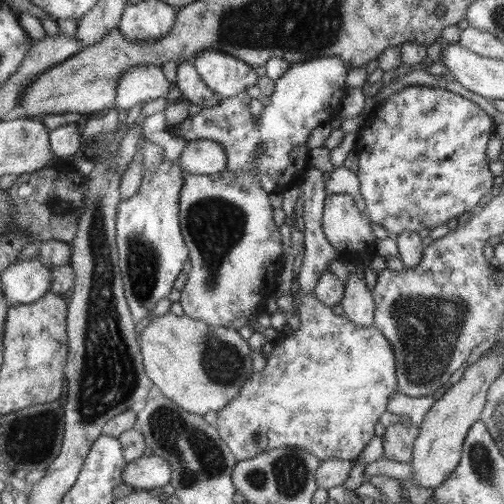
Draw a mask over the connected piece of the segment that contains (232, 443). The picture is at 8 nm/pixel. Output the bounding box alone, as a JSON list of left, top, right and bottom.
[216,290,398,463]

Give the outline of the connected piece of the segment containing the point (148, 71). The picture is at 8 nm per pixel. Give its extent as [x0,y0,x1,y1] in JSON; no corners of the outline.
[115,65,175,112]

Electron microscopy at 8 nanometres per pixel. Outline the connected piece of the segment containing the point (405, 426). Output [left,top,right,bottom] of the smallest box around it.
[383,420,419,464]

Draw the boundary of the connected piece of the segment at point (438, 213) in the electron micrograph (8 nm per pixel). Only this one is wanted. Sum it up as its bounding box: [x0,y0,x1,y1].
[354,85,496,235]

